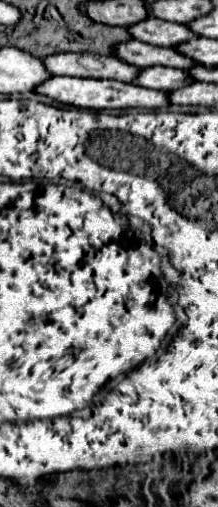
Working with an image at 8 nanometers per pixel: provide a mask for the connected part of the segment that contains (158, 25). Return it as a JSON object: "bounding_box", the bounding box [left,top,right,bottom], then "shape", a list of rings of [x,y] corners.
{"bounding_box":[129,18,197,46],"shape":[[[147,18],[135,26],[129,26],[129,32],[135,40],[155,44],[155,46],[179,46],[191,38],[197,38],[185,24],[171,24],[167,20]]]}

